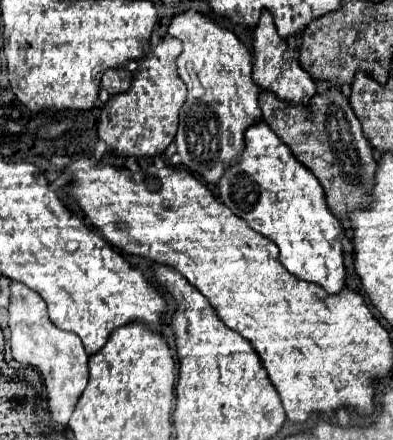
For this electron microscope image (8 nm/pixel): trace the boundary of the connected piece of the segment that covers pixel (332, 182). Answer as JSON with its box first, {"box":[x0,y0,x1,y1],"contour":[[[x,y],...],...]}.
{"box":[259,85,375,221],"contour":[[[327,85],[323,93],[313,95],[309,105],[291,105],[277,99],[271,91],[261,91],[259,107],[265,123],[325,187],[325,197],[335,217],[343,221],[351,209],[367,203],[367,193],[371,191],[371,179],[375,173],[375,155],[339,85]]]}

